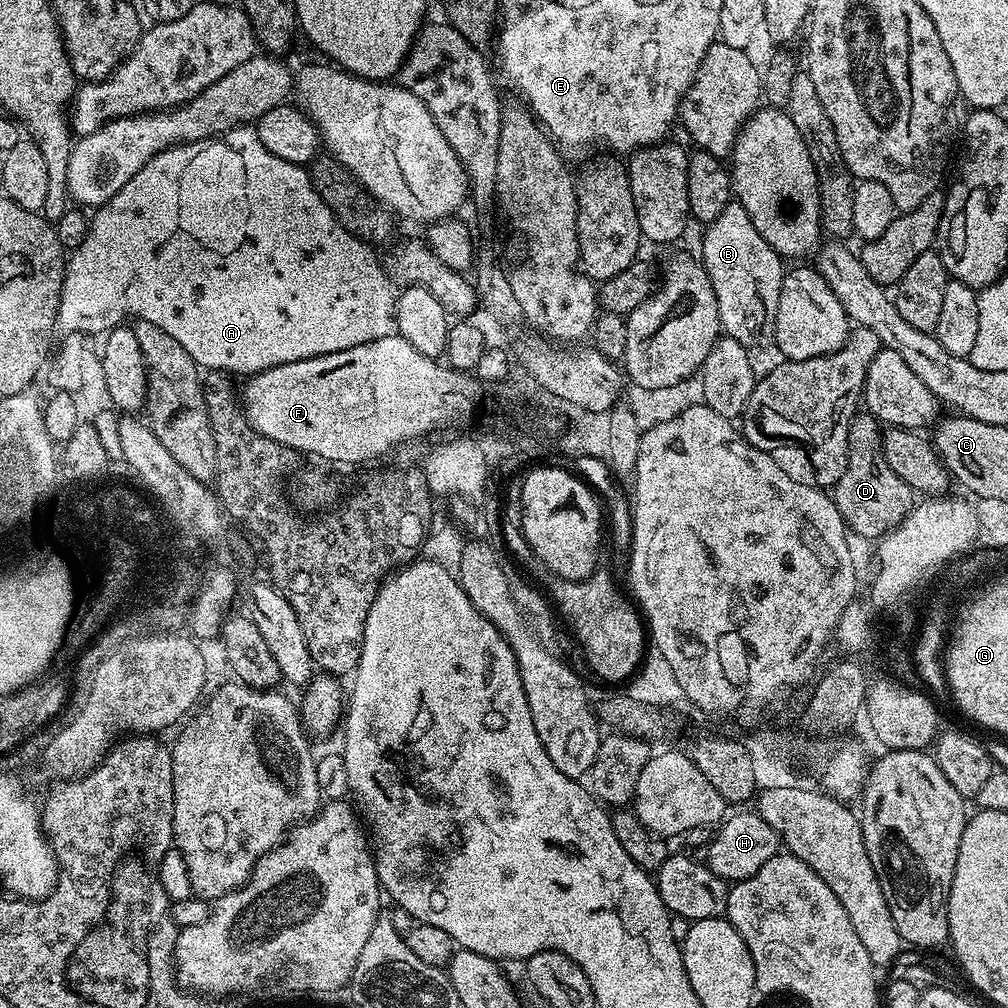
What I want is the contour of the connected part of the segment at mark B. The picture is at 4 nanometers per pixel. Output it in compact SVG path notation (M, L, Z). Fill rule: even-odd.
M735 202L728 204L703 231L704 241L698 256L714 286L714 298L718 298L723 335L734 338L749 350L771 349L776 342L774 322L778 314L778 294L782 294L785 261L772 249L770 242L754 230L750 214Z

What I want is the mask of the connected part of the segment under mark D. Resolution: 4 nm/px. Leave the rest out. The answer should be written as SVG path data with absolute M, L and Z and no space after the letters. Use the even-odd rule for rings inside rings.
M856 414L847 429L848 461L846 474L842 474L834 489L836 509L842 514L847 531L853 537L861 536L864 540L876 542L886 533L894 531L908 517L914 507L914 493L912 487L902 482L902 478L898 478L898 474L894 474L886 462L879 420L867 414Z

